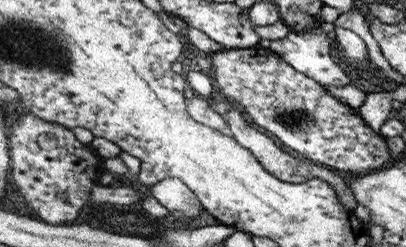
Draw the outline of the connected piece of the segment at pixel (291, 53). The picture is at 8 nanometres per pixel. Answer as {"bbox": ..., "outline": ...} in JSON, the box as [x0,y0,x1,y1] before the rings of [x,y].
{"bbox":[257,21,350,88],"outline":[[[320,21],[315,30],[311,28],[311,32],[289,31],[283,38],[275,40],[259,39],[257,43],[259,43],[259,46],[279,55],[279,58],[285,60],[296,72],[301,72],[301,74],[315,80],[320,85],[329,84],[329,86],[341,88],[341,86],[349,84],[350,78],[347,71],[337,65],[330,56],[329,45],[331,45],[334,38],[334,24]]]}

